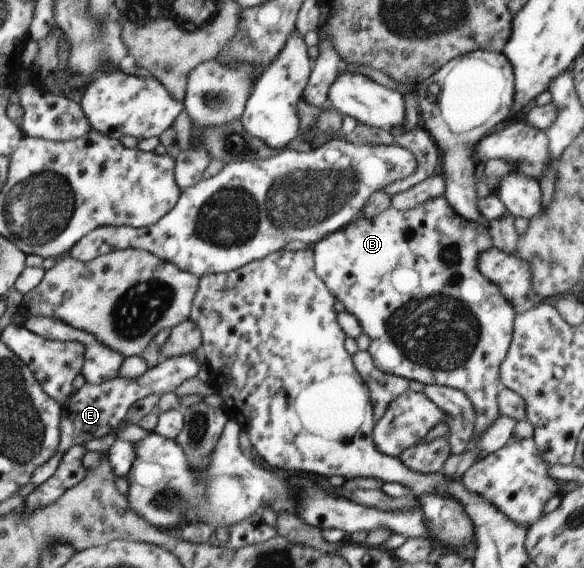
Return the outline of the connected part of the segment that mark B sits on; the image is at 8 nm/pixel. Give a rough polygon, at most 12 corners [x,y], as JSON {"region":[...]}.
{"region":[[443,195],[312,247],[381,371],[500,416],[515,307]]}

